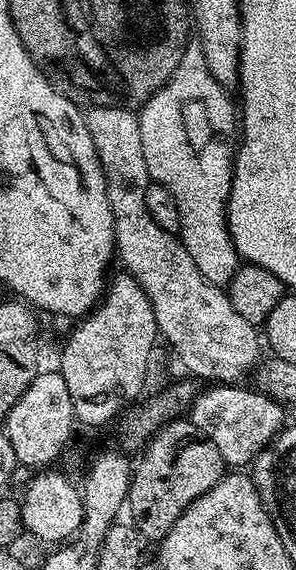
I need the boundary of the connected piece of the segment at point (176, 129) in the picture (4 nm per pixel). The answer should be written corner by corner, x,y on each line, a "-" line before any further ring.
191,43
174,75
154,95
142,102
138,110
141,147
145,151
145,163
151,172
151,180
156,185
164,185
173,195
179,208
177,236
189,255
193,255
197,271
201,271
207,281
220,287
226,286
241,264
239,252
235,250
227,229
227,200
237,152
237,109
231,106
227,93
228,90
217,79
213,79
205,61
203,46

